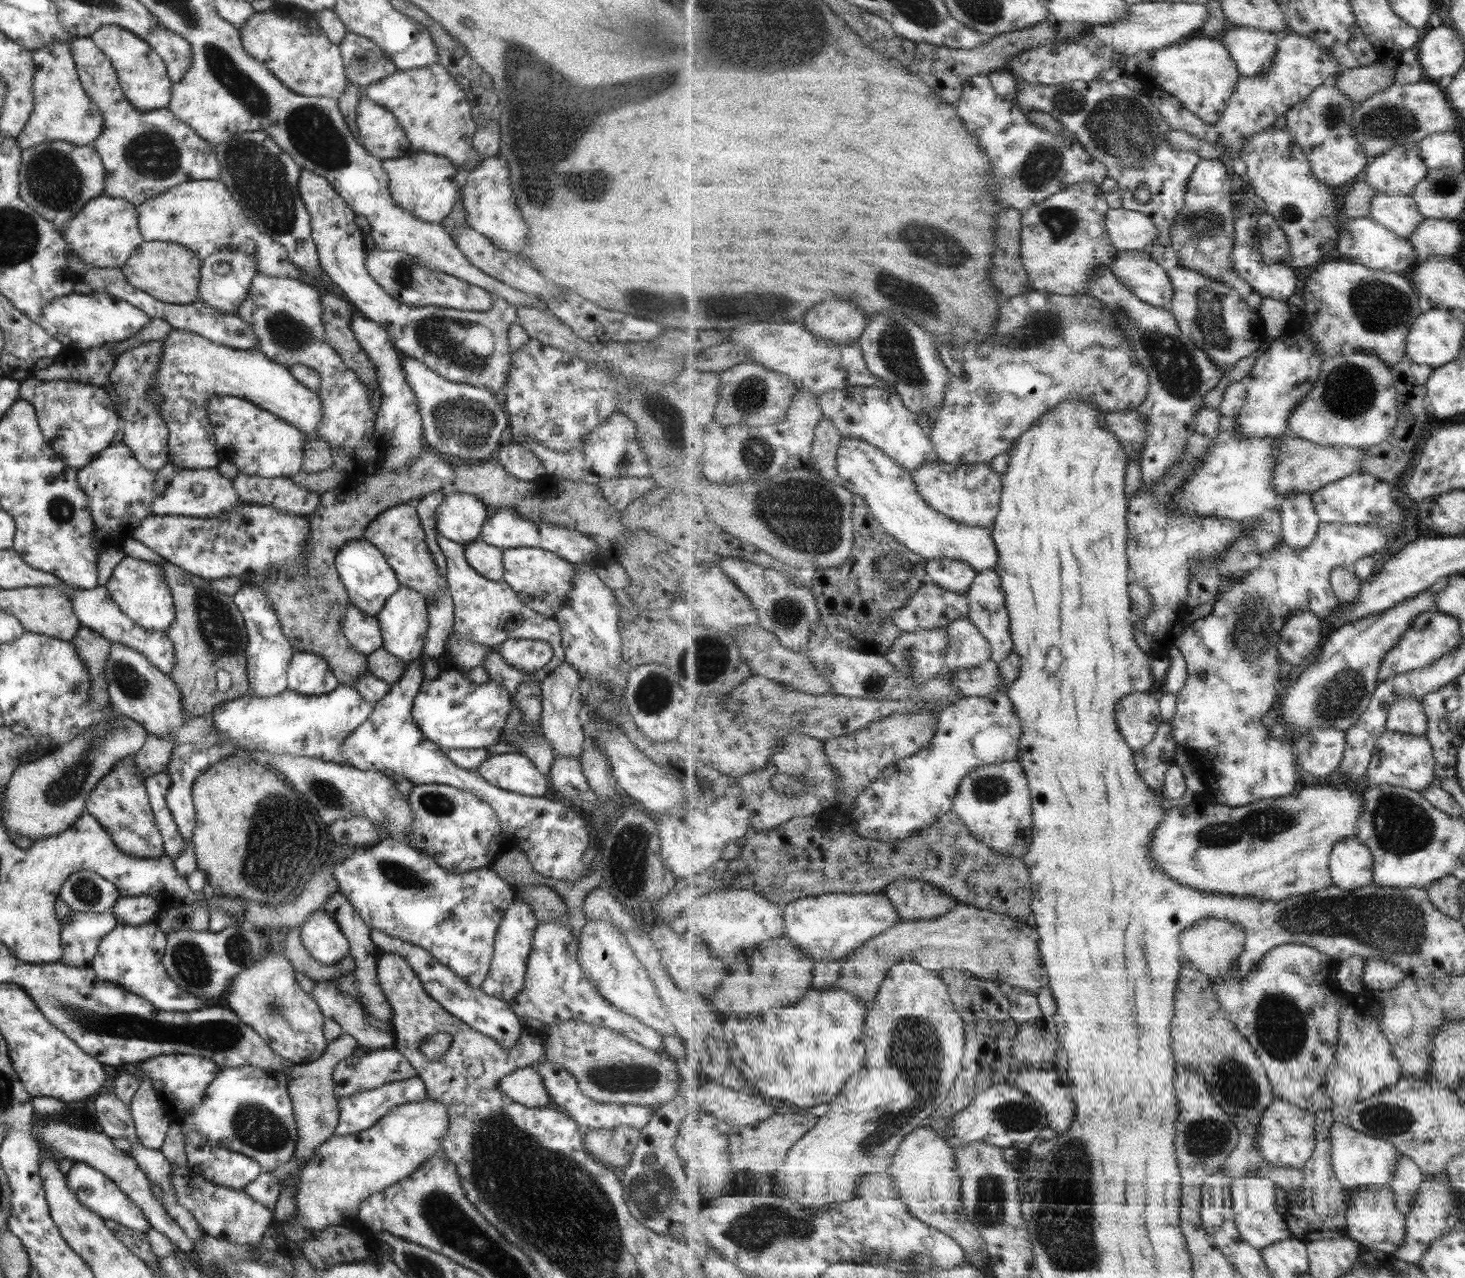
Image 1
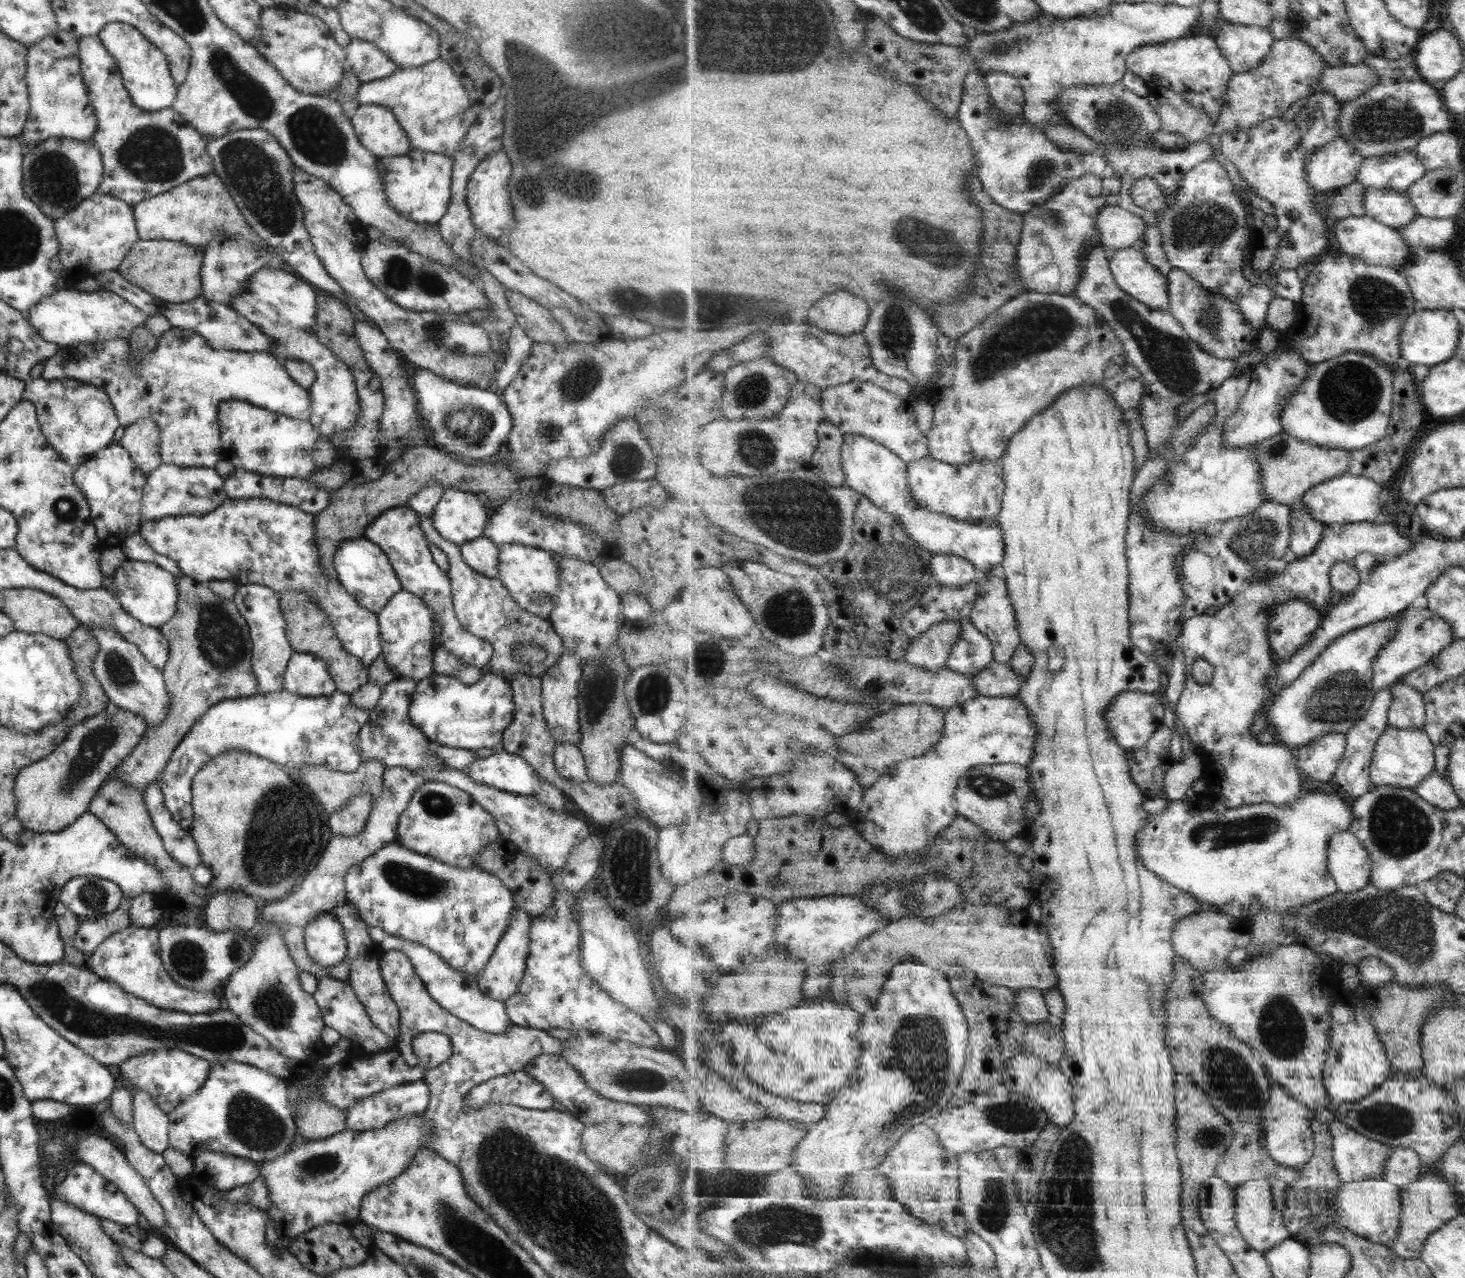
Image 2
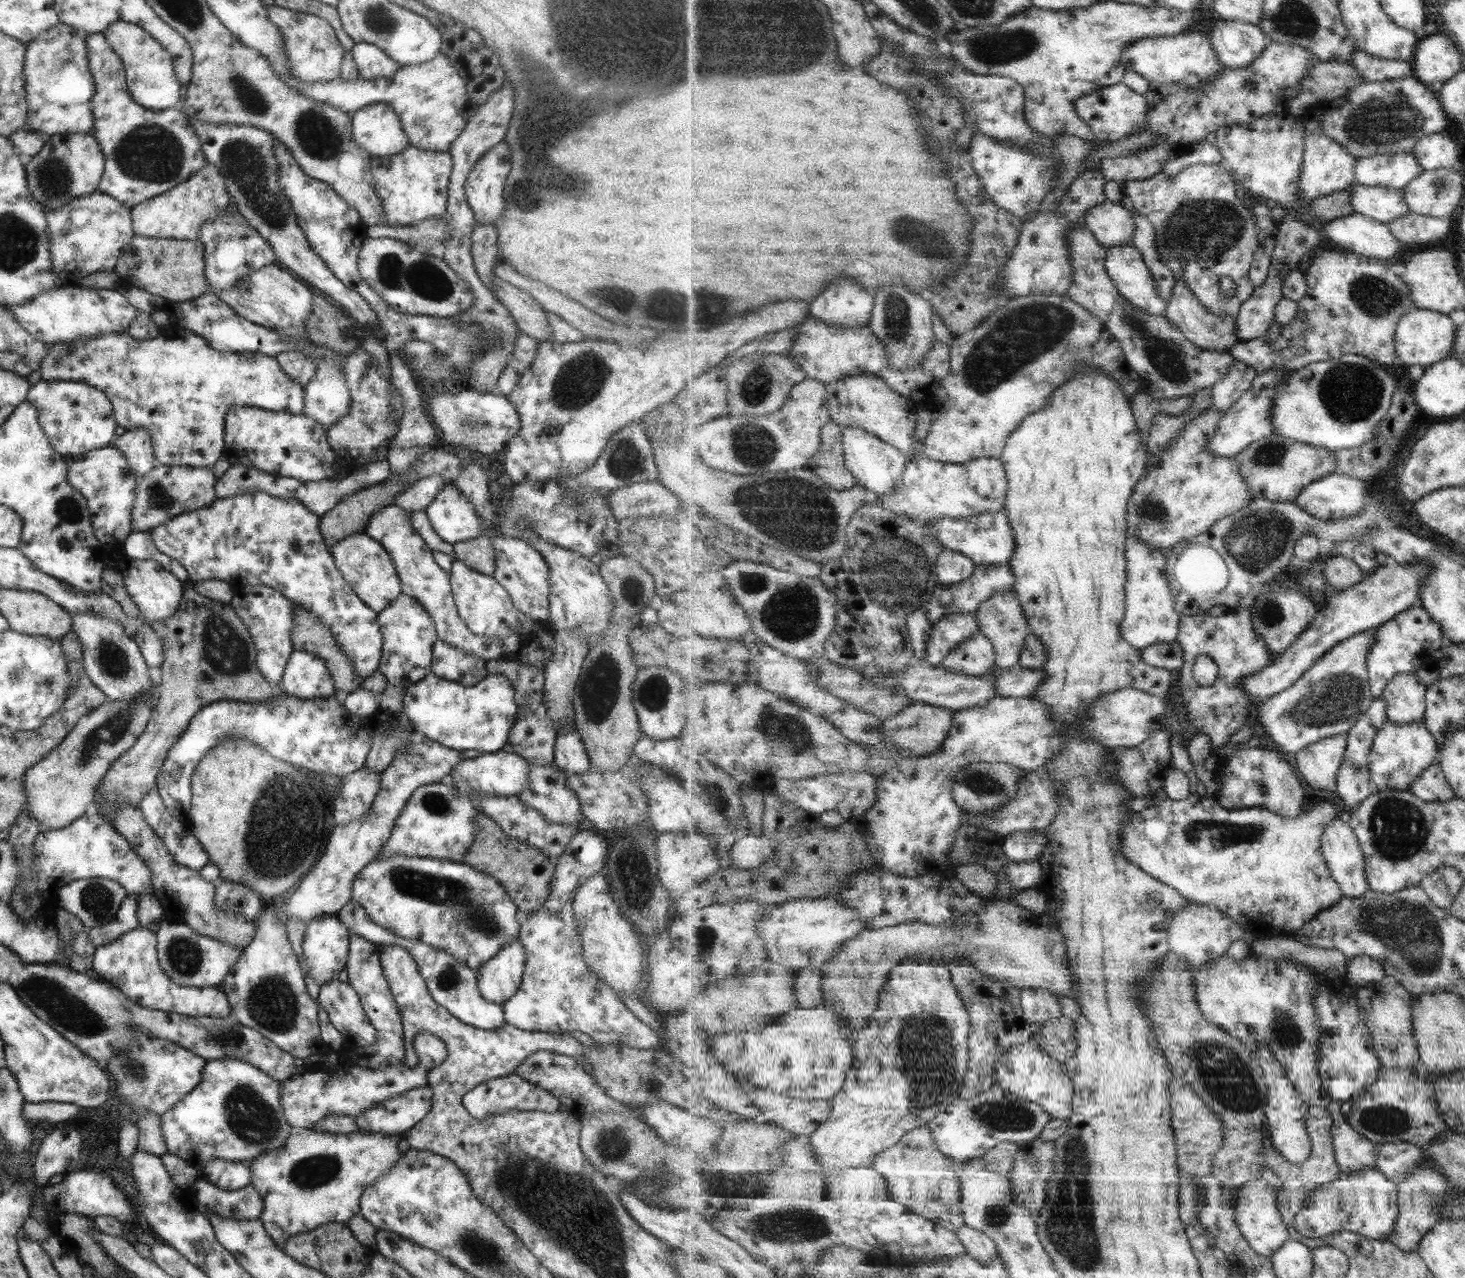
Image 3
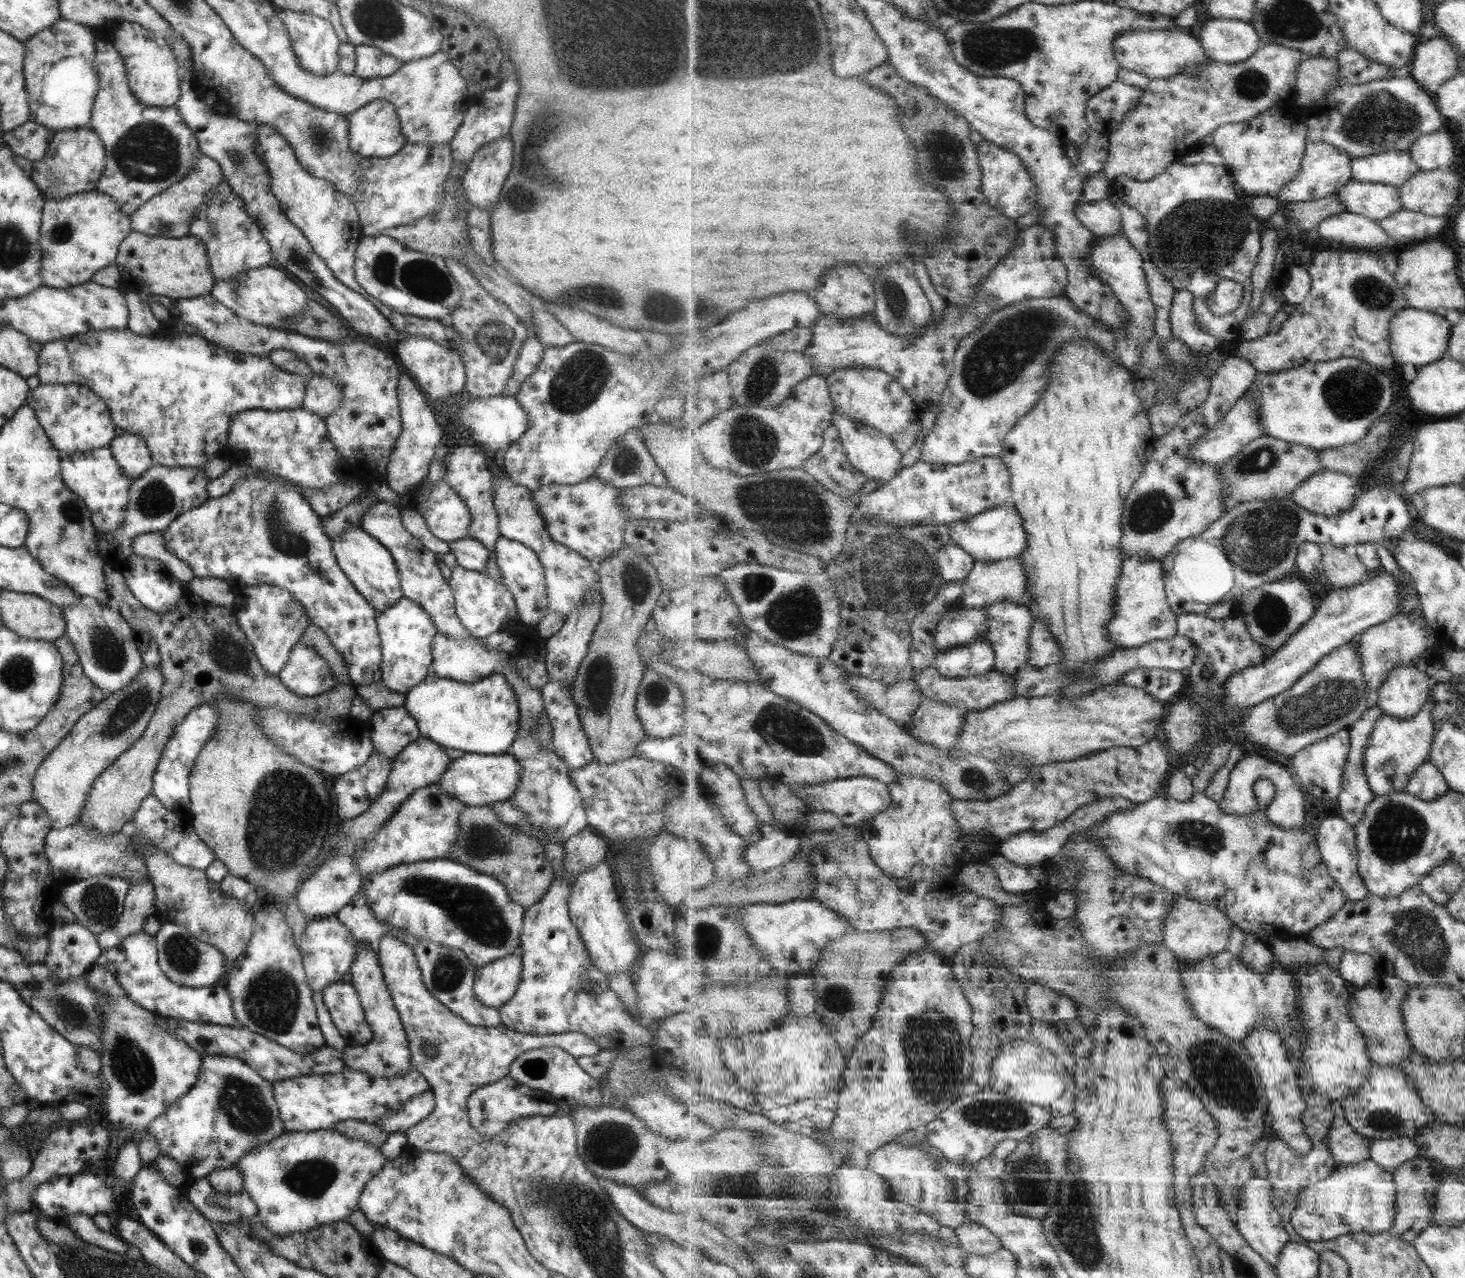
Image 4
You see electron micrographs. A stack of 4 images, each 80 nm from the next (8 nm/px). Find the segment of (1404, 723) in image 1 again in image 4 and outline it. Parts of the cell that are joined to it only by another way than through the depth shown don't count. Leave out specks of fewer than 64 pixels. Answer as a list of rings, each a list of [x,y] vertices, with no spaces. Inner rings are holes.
[[[1423,664],[1392,670],[1380,690],[1381,714],[1406,718],[1420,713],[1429,700],[1433,687],[1431,680]]]

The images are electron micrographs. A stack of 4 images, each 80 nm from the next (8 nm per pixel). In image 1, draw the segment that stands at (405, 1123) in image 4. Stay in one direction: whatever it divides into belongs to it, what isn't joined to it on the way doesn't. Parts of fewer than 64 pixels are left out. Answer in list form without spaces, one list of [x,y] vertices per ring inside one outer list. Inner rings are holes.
[[[415,1076],[400,1081],[388,1082],[373,1090],[357,1091],[346,1097],[336,1098],[337,1124],[334,1126],[332,1136],[353,1135],[373,1126],[388,1110],[394,1106],[401,1106],[408,1102],[421,1102],[426,1096],[422,1080]]]

